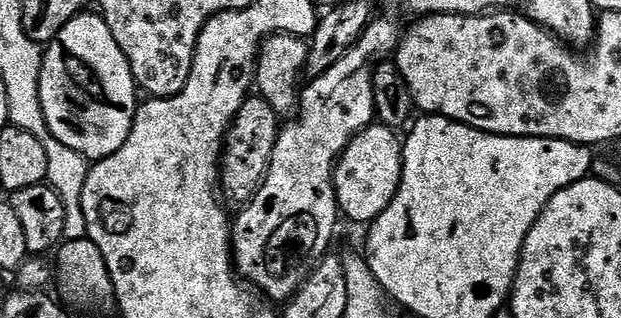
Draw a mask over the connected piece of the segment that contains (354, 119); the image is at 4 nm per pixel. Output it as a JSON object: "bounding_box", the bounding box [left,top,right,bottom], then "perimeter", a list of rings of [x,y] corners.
{"bounding_box":[232,19,404,301],"perimeter":[[[371,19],[358,44],[336,66],[313,77],[311,84],[301,89],[298,120],[291,119],[286,122],[291,124],[279,127],[266,177],[257,194],[239,211],[238,220],[236,216],[233,221],[232,259],[237,275],[257,285],[271,301],[290,301],[310,271],[331,251],[334,223],[340,220],[334,168],[351,140],[375,123],[374,69],[397,53],[398,41],[404,35],[396,21],[378,19]]]}

